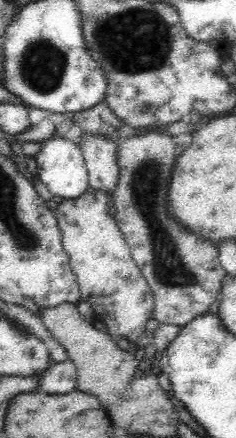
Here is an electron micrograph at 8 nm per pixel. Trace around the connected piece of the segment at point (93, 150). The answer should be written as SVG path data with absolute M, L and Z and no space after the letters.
M87 135L80 149L86 162L88 184L95 190L110 193L119 178L117 143L97 135Z

